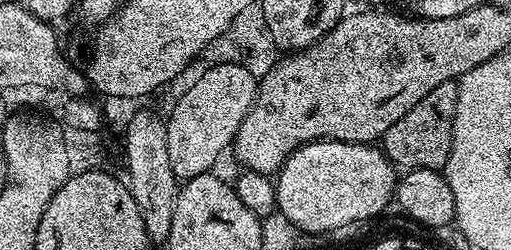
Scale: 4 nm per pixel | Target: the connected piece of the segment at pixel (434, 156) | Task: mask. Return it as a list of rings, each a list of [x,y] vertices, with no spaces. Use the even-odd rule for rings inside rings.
[[[458,81],[437,84],[429,96],[417,100],[389,132],[385,132],[381,139],[381,149],[387,159],[392,162],[400,171],[430,170],[442,171],[449,160],[449,152],[453,148],[453,120],[457,116],[457,92],[459,91]]]

